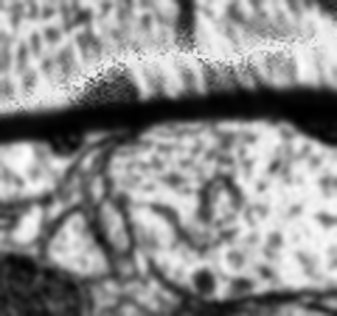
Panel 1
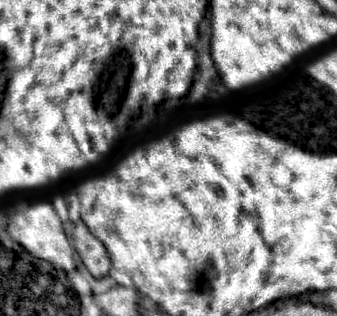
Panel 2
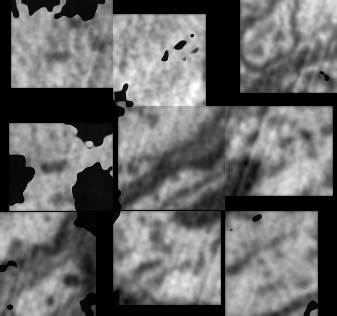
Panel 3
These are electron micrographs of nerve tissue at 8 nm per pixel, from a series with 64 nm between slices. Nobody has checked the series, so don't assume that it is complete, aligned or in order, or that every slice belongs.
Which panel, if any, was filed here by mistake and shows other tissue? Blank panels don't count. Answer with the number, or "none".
3

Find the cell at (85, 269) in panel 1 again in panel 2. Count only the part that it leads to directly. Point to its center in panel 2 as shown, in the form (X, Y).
(41, 233)

